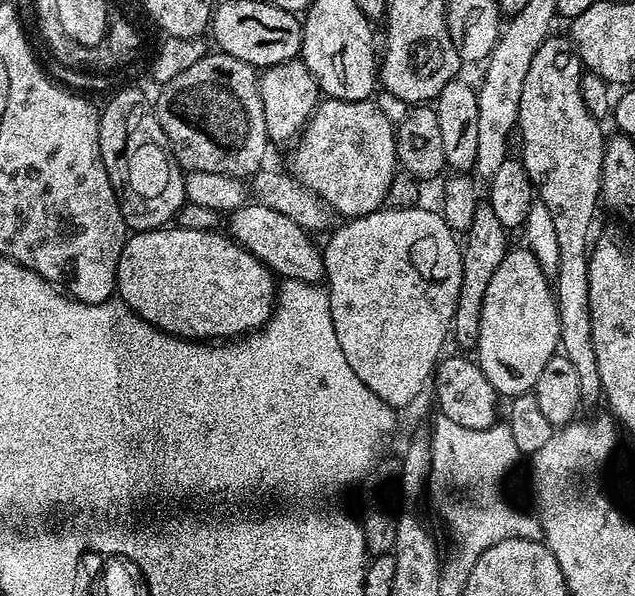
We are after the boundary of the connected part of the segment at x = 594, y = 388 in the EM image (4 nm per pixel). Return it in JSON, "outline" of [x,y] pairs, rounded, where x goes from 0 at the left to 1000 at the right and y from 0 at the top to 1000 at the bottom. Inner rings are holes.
{"outline":[[[865,62],[857,67],[841,89],[824,136],[813,211],[819,240],[825,245],[825,282],[843,326],[866,351],[874,396],[879,398],[882,436],[872,460],[872,493],[882,534],[880,587],[891,606],[904,612],[917,639],[913,673],[926,685],[948,669],[926,517],[926,393],[939,367],[939,346],[943,349],[948,341],[954,225],[940,200],[929,196],[917,171],[915,124],[917,107],[899,64]]]}

